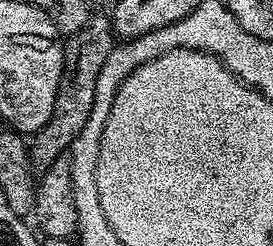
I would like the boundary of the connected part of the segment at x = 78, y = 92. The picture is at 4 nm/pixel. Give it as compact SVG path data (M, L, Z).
M92 17L84 25L84 29L65 40L62 76L56 93L56 105L52 109L52 118L39 131L34 132L29 144L30 162L35 168L45 169L52 165L52 161L56 161L58 155L69 152L76 133L84 129L84 121L88 121L92 113L92 97L96 97L96 77L100 77L100 69L104 69L104 61L108 61L115 46L116 36L109 18Z

